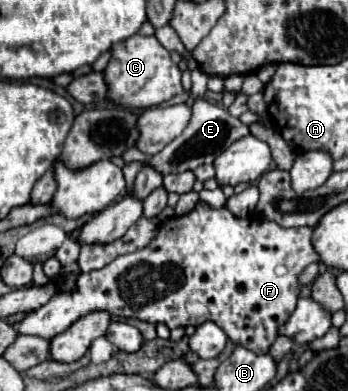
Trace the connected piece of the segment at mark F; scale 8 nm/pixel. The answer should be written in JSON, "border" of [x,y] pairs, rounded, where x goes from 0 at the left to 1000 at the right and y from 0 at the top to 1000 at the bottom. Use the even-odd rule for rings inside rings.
{"border":[[[569,519],[552,545],[471,565],[448,611],[425,632],[345,652],[299,688],[230,698],[218,749],[155,754],[144,775],[80,801],[57,821],[52,847],[57,857],[103,857],[144,872],[195,841],[224,811],[276,790],[299,790],[339,811],[379,811],[443,831],[477,826],[489,841],[534,831],[569,836],[586,821],[615,821],[626,836],[638,836],[638,847],[649,847],[649,862],[672,882],[718,887],[718,898],[741,898],[741,908],[753,908],[753,898],[776,898],[799,831],[822,826],[851,785],[868,739],[856,703],[879,688],[879,678],[902,668],[914,668],[914,647],[897,632],[897,581],[816,586],[741,555],[684,560],[649,529],[609,535],[592,519]],[[540,775],[575,775],[592,790],[592,806],[540,806]]]}

